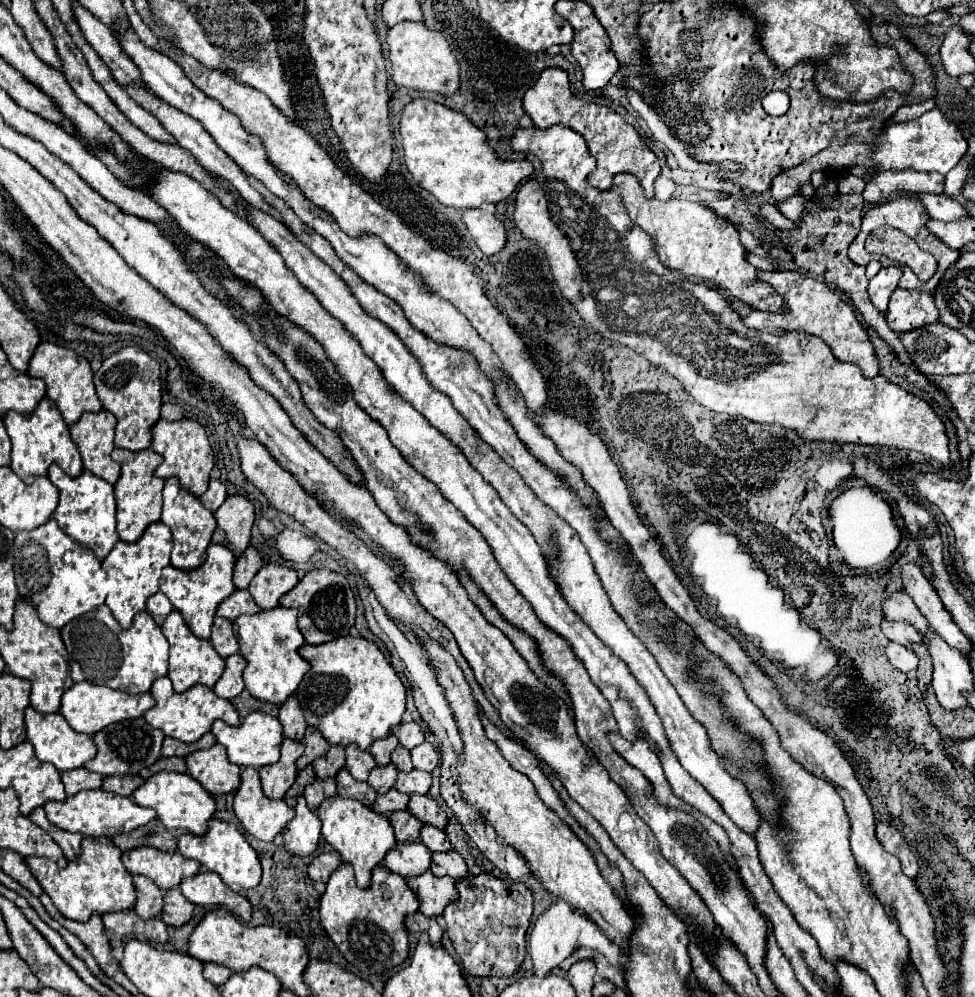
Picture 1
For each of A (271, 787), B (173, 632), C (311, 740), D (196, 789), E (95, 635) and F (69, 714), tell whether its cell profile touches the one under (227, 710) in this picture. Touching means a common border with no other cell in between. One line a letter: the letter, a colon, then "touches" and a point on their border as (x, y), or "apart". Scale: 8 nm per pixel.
A: apart
B: touches (188, 688)
C: apart
D: apart
E: touches (154, 680)
F: touches (153, 705)

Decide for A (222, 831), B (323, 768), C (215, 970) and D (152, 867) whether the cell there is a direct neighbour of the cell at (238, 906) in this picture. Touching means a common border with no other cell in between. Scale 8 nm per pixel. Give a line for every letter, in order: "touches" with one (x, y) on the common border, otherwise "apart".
A: touches (223, 880)
B: apart
C: apart
D: touches (189, 876)

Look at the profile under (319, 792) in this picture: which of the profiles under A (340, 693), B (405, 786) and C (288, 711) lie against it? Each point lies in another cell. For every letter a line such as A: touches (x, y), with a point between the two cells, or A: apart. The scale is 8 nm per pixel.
A: apart
B: apart
C: apart

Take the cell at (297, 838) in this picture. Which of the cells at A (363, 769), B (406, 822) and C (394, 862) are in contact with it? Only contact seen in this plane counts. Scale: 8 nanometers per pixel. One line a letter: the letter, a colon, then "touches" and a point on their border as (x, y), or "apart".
A: apart
B: apart
C: apart

